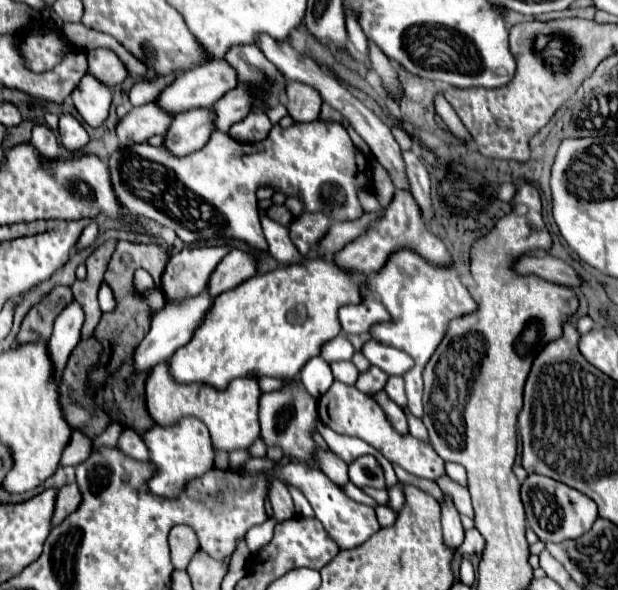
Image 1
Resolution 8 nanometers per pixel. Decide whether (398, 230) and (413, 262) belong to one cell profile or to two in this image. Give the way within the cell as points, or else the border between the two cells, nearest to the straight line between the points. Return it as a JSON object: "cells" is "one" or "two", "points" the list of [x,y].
{"cells":"two","points":[[384,265],[388,256],[400,248],[412,248],[413,251],[416,250],[416,252],[419,252],[424,258],[427,258],[434,264],[441,265]]}

